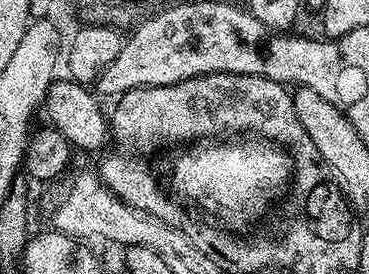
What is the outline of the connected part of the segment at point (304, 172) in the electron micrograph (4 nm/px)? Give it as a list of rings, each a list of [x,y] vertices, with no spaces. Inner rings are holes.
[[[205,73],[192,79],[184,79],[180,83],[130,89],[113,102],[114,114],[111,112],[108,117],[108,133],[112,138],[112,145],[114,141],[114,150],[99,163],[98,169],[96,168],[97,176],[126,205],[170,223],[175,220],[175,198],[165,188],[162,190],[158,186],[149,163],[142,156],[156,152],[161,141],[194,143],[199,139],[230,139],[235,135],[253,135],[263,141],[273,141],[282,147],[288,147],[292,162],[292,189],[298,193],[310,193],[321,183],[324,166],[320,151],[316,151],[316,143],[308,139],[308,131],[304,131],[304,123],[300,123],[299,116],[296,115],[293,97],[293,92],[281,81],[239,73]]]

